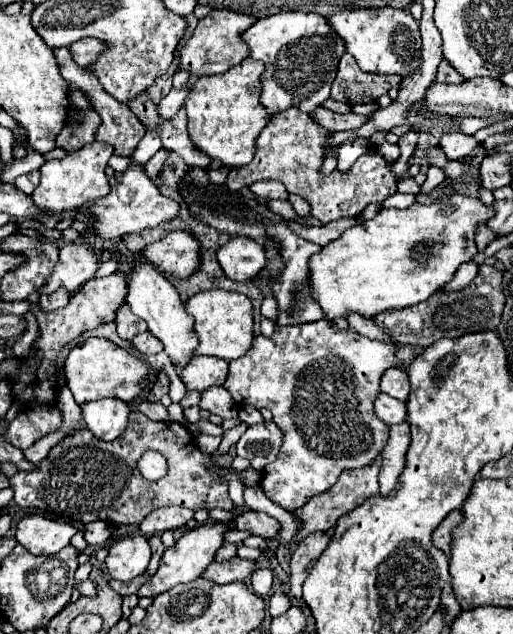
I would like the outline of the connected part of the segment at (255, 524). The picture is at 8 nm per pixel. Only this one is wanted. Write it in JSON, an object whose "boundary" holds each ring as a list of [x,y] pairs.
{"boundary":[[[246,510],[244,514],[240,514],[236,520],[236,528],[250,532],[254,536],[260,536],[264,540],[272,540],[282,530],[278,520],[274,520],[272,516],[264,512],[254,512],[254,510]]]}

